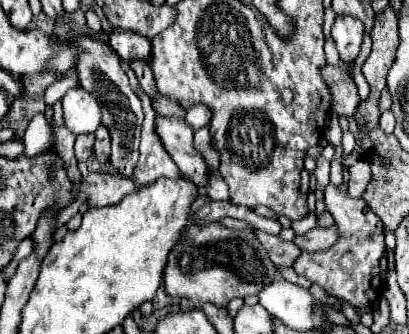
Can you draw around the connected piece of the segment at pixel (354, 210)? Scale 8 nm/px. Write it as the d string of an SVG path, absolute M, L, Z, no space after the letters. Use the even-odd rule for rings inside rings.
M328 184L324 188L324 202L330 214L334 216L334 224L340 230L340 238L336 244L324 252L302 252L294 260L294 270L300 276L306 276L310 282L322 286L328 294L338 296L346 302L350 302L354 308L366 308L372 302L378 300L382 294L382 278L380 278L380 268L378 260L380 254L384 252L384 234L382 234L382 222L380 218L370 210L364 198L350 198L346 192L342 192L336 184ZM344 252L352 252L356 256L356 266L348 272L340 270L338 258Z

